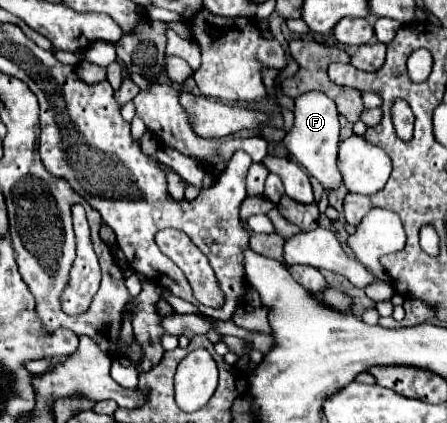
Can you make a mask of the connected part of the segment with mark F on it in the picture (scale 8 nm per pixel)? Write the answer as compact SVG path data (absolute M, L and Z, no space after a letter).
M317 91L301 95L295 99L295 123L293 129L285 135L283 145L287 147L289 155L301 163L309 175L313 175L323 189L337 191L343 183L343 177L337 169L337 147L339 147L339 121L335 103Z

